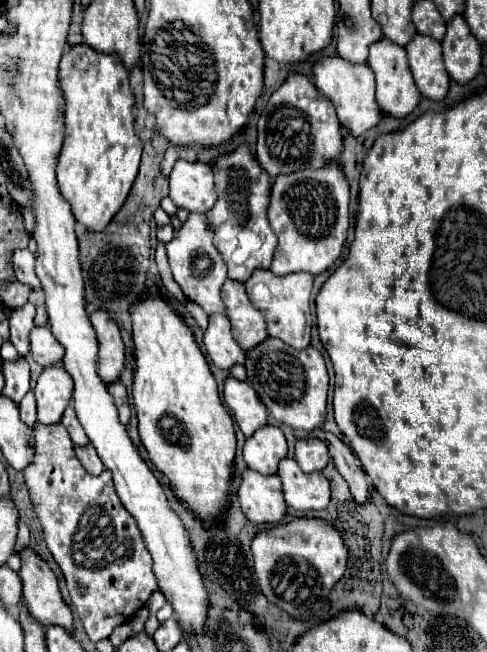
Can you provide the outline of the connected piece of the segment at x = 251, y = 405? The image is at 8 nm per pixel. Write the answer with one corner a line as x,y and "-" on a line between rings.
226,378
224,382
224,402
230,408
238,428
244,432
244,436
252,436
258,428
266,424
266,408
258,400
256,390
248,382
240,382
236,378

